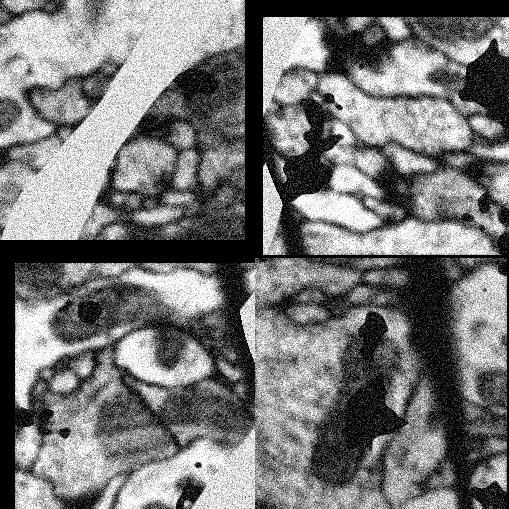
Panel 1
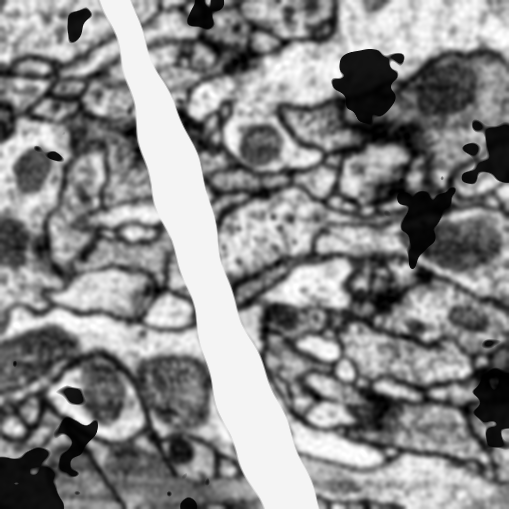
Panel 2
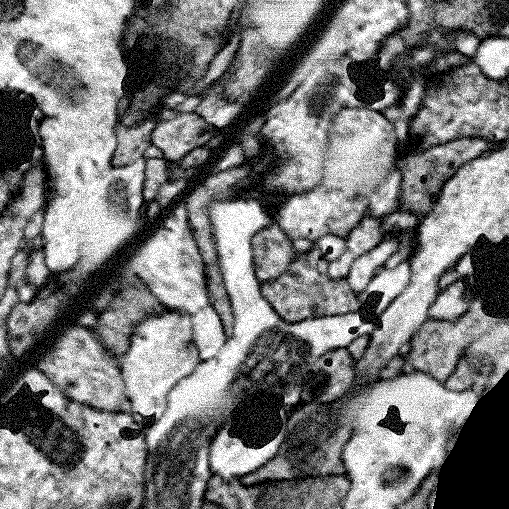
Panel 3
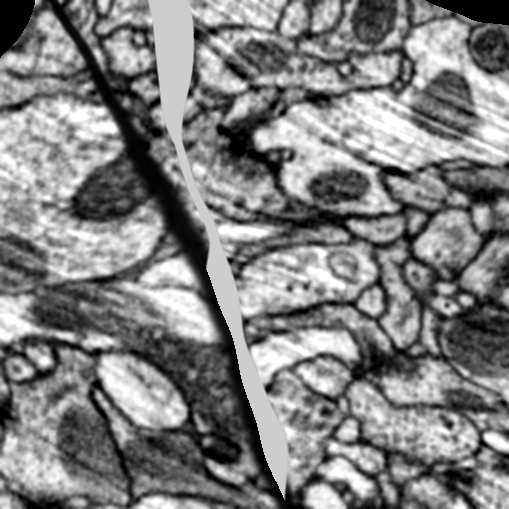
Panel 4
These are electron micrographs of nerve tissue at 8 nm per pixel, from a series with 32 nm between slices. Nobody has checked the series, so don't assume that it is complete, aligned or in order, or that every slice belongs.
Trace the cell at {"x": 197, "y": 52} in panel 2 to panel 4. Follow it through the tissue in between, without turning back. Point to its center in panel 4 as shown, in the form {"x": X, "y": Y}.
{"x": 292, "y": 96}

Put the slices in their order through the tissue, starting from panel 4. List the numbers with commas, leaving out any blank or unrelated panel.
4, 3, 1, 2

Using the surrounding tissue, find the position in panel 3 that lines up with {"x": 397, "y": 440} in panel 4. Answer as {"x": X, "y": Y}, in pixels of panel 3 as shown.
{"x": 358, "y": 197}

